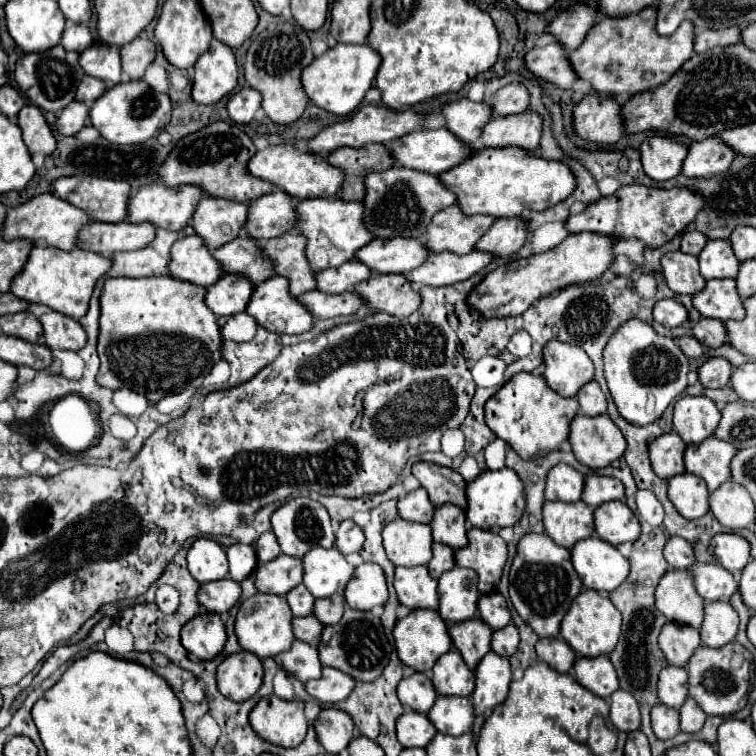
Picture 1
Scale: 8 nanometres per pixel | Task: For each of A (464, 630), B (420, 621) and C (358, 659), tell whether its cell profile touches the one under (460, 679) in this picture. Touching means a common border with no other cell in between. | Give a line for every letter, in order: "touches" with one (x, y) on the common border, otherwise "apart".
A: touches (462, 658)
B: touches (438, 659)
C: apart

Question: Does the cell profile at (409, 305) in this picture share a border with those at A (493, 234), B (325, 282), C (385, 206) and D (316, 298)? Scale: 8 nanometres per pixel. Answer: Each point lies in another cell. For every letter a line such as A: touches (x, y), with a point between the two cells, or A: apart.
A: apart
B: touches (362, 280)
C: apart
D: touches (360, 295)

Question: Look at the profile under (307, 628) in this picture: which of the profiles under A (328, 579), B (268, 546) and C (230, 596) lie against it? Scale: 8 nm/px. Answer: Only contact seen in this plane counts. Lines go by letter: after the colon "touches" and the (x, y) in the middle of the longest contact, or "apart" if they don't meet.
A: apart
B: apart
C: apart

